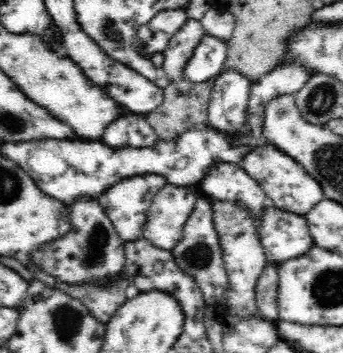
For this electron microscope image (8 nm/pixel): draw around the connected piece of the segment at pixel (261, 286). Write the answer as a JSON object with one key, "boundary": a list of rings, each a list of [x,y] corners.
{"boundary":[[[268,263],[261,272],[255,290],[255,305],[260,316],[277,319],[278,265]]]}

